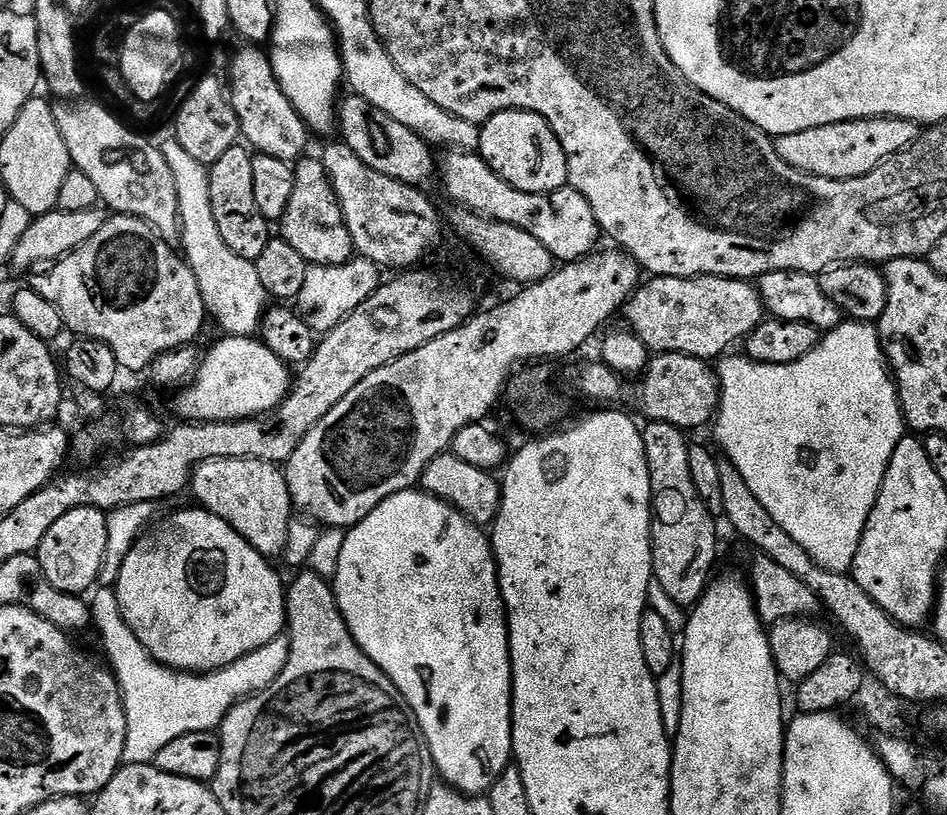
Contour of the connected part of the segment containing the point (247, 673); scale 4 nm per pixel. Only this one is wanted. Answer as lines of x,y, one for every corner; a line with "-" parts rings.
100,586
90,596
90,620
104,643
106,663
116,673
120,697
126,710
126,746
124,764
150,764
158,750
182,734
216,732
232,707
255,692
266,690
286,670
290,658
290,639
287,635
275,636
266,646
258,646
250,654
238,658
230,666
217,672
193,674
177,672
159,664
138,642
134,630
126,626
118,606
115,587

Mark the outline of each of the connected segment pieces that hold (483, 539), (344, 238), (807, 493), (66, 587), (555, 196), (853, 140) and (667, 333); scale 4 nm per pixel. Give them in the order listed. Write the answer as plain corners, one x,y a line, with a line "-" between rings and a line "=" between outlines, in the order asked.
423,490
399,492
382,502
362,522
344,533
342,554
338,554
338,570
330,580
332,591
340,607
342,618
356,639
356,645
391,678
402,698
416,716
420,733
428,744
428,752
439,779
449,788
465,796
483,797
498,782
498,778
513,763
512,754
512,655
508,649
508,618
504,600
500,596
500,573
496,571
496,557
492,554
492,542
485,529
471,524
464,515
447,500
439,500
=
301,158
295,161
294,194
286,206
282,221
282,238
302,254
302,258
313,264
347,264
353,259
354,249
350,231
343,218
342,206
336,197
331,178
320,158
308,160
=
845,321
840,323
833,332
823,333
820,345
806,358
793,364
759,364
748,359
747,355
729,355
721,359
718,364
718,379
720,381
720,406
716,410
714,429
716,440
720,443
719,451
732,463
746,480
746,486
754,493
754,498
766,506
770,518
806,550
806,554
818,565
831,572
851,573
852,563
858,554
858,546
862,542
862,534
866,530
866,522
876,505
876,499
882,486
882,478
886,478
886,466
890,466
890,458
894,458
894,446
906,434
904,413
900,411
900,396
896,393
896,382
884,358
884,351
880,345
879,329
863,321
=
75,508
62,514
62,518
58,518
54,526
50,526
46,538
42,538
38,559
42,574
48,579
50,586
54,586
54,590
80,596
91,593
97,587
106,558
107,521
106,513
100,508
=
448,150
445,153
438,160
438,184
440,180
453,205
468,208
480,216
489,216
491,220
506,222
518,230
526,230
526,234
550,250
553,261
582,260
595,249
592,247
596,239
601,239
600,224
594,218
594,210
590,210
590,202
586,202
578,190
565,186
553,192
523,192
494,174
494,170
490,170
487,162
476,152
=
879,116
873,120
851,120
830,126
818,126
814,130
802,130
798,134
775,137
776,153
799,172
821,176
831,180
849,180
870,174
884,160
904,148
909,148
918,135
917,125
909,120
891,120
=
652,276
632,293
622,316
628,319
627,327
642,338
649,353
673,352
712,362
723,357
731,344
747,340
766,319
766,309
759,287
746,280
725,276

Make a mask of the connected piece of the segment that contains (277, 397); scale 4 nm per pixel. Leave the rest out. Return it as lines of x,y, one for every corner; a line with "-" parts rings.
225,335
220,339
224,340
218,341
207,355
203,355
200,367
191,383
179,391
181,393
176,398
176,412
180,415
181,421
251,420
254,416
274,411
288,397
294,380
291,375
288,377
289,365
283,364
278,354
274,354
274,350
270,350
259,339
251,336

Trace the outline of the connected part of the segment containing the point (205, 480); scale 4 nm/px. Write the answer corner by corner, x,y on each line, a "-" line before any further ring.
246,458
207,460
192,471
190,492
196,495
195,503
199,507
238,530
258,554
283,557
287,538
292,535
294,509
288,483
277,465

